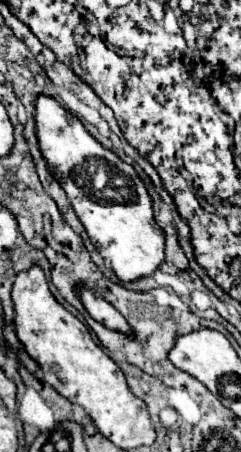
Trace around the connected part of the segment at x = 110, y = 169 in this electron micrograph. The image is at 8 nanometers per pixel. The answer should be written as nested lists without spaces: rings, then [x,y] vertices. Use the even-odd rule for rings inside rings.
[[[36,96],[34,124],[42,158],[50,174],[68,194],[98,254],[122,282],[150,276],[164,260],[164,232],[154,222],[152,200],[134,168],[96,142],[82,122],[52,96]]]

